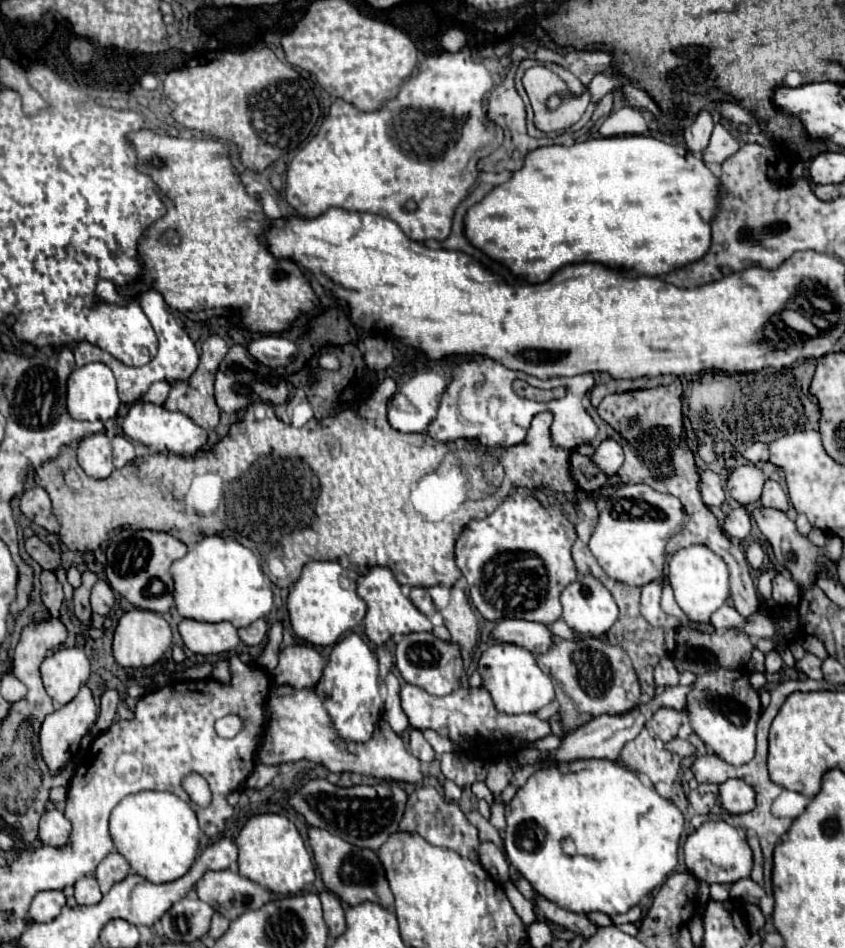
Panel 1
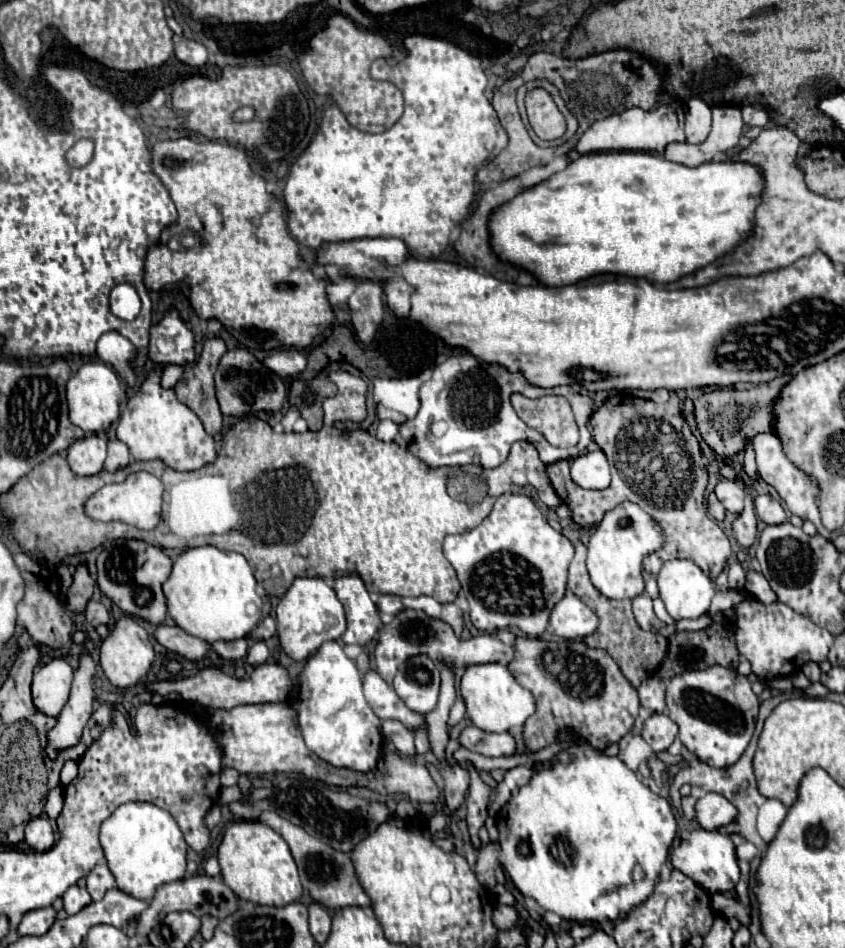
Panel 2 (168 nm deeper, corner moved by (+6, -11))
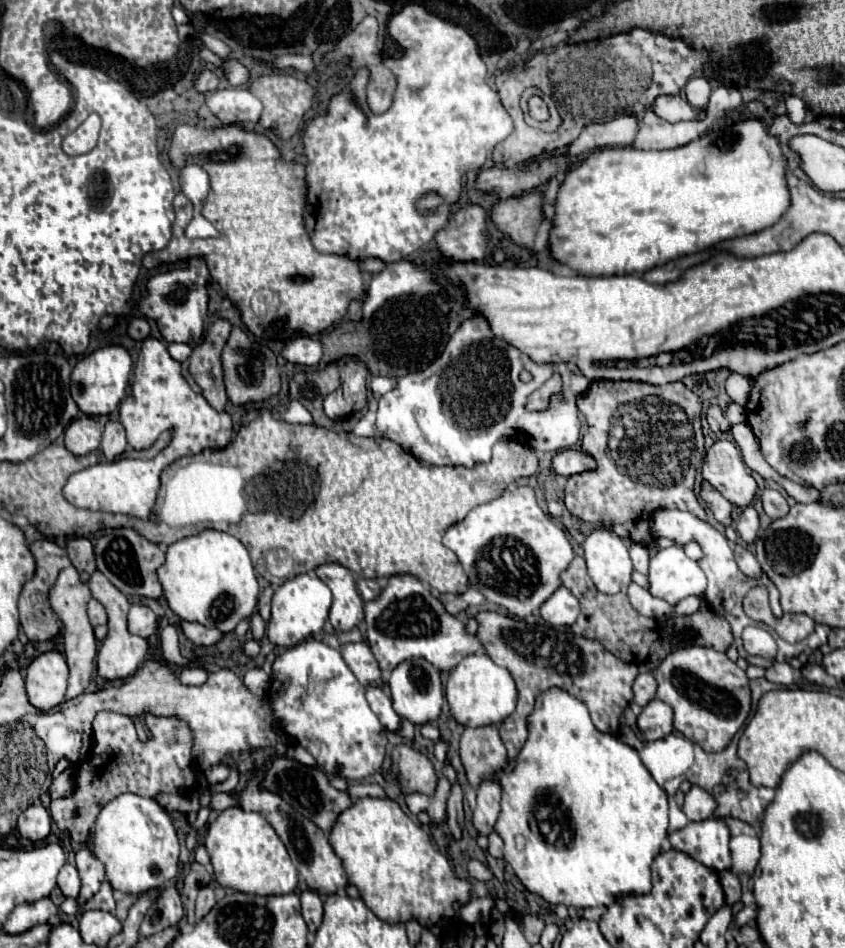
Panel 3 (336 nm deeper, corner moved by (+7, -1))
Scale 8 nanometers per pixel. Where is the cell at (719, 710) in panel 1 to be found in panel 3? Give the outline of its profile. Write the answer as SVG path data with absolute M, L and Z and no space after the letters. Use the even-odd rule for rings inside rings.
M699 646L681 648L671 652L653 674L659 684L657 698L669 704L675 712L675 730L691 742L703 746L703 750L723 750L751 712L749 678L735 662L727 658L725 652Z

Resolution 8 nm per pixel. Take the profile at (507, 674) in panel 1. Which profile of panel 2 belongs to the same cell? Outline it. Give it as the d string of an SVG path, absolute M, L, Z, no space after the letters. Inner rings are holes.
M504 664L468 666L460 680L460 696L464 698L468 718L484 732L506 732L512 726L522 726L536 710L534 696L514 680Z

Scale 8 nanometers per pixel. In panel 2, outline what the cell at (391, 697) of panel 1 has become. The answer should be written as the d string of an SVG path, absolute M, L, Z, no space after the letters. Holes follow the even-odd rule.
M404 608L388 624L380 626L376 648L374 648L374 662L376 662L378 674L388 684L392 684L392 678L402 662L406 662L412 656L420 656L420 654L426 654L436 664L442 662L442 664L448 664L454 668L466 668L472 664L486 664L486 662L508 664L514 656L512 646L500 642L492 634L480 634L474 638L456 638L450 624L446 624L438 618L430 618L430 616L426 616L426 612L414 610L414 608Z

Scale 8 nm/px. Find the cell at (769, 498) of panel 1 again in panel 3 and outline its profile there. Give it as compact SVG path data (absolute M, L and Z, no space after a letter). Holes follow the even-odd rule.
M769 486L761 490L761 502L763 502L765 514L769 518L773 518L773 520L781 518L781 516L785 516L789 512L789 504L783 498L783 494L777 492L777 490L773 490L773 488L769 488Z

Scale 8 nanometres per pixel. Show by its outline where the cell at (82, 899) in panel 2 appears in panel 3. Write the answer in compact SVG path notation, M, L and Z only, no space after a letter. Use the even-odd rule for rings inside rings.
M65 864L57 876L57 886L61 888L63 896L71 896L77 898L79 890L81 890L81 880L79 880L79 872L75 866Z

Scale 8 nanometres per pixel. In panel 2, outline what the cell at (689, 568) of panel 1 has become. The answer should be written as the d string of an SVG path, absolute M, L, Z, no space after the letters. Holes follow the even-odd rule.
M668 560L658 572L660 598L674 620L706 614L714 588L706 574L690 560Z

